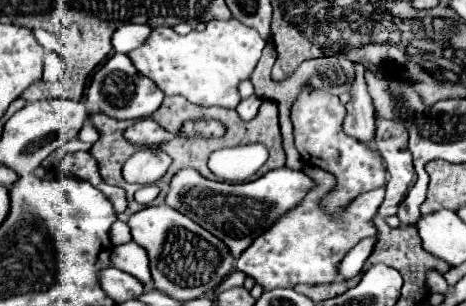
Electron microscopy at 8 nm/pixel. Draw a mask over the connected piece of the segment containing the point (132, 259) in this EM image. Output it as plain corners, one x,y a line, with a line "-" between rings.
136,242
114,246
110,260
118,270
134,274
144,286
152,284
152,274
150,274
150,268
148,268
148,254

